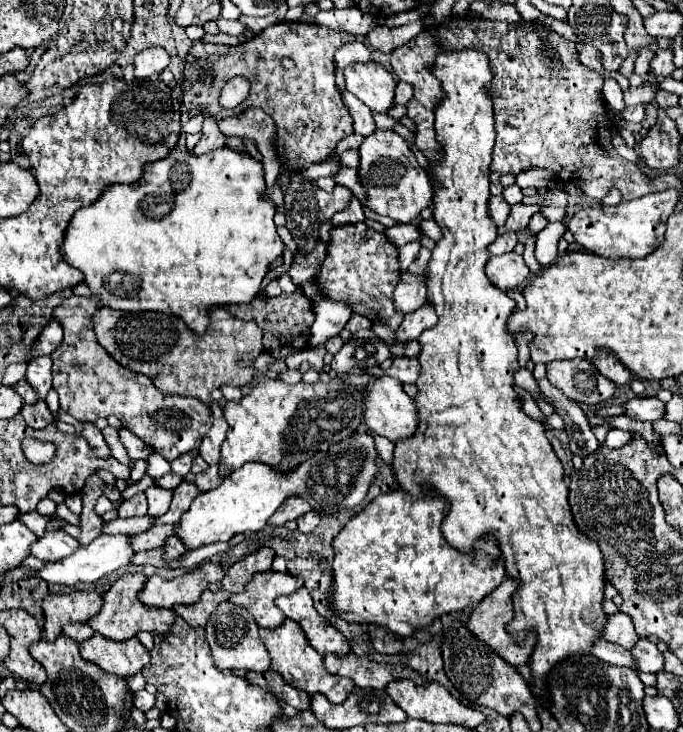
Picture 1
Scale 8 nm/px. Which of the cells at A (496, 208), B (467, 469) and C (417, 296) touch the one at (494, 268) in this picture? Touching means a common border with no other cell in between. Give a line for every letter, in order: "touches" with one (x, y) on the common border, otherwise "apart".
A: apart
B: touches (490, 279)
C: apart

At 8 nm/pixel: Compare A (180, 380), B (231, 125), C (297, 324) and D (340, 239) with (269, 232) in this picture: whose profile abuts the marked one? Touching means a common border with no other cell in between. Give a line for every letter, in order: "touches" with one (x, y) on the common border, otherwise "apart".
A: touches (171, 313)
B: touches (264, 175)
C: touches (248, 302)
D: apart

